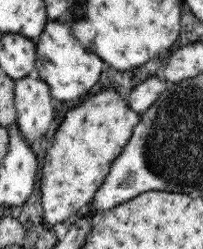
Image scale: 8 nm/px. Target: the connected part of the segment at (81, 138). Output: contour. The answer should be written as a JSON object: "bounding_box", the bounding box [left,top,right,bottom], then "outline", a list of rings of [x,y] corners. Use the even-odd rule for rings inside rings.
{"bounding_box":[40,91,140,225],"outline":[[[102,91],[66,113],[66,119],[54,135],[54,145],[44,155],[40,177],[44,220],[52,225],[62,223],[92,201],[138,121],[140,115],[116,91]]]}

